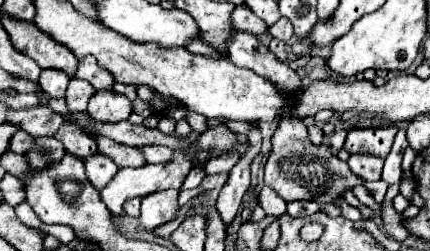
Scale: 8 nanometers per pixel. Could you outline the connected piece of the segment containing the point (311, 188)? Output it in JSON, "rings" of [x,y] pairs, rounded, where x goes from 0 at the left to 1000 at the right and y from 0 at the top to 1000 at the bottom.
{"rings":[[[656,466],[633,546],[633,610],[619,649],[614,729],[628,753],[637,753],[660,801],[726,793],[744,817],[758,817],[758,809],[777,809],[781,777],[795,777],[805,745],[823,745],[833,729],[833,705],[819,697],[805,649],[795,649],[786,625],[767,610],[763,578],[735,586],[721,570],[716,522],[702,474]]]}

